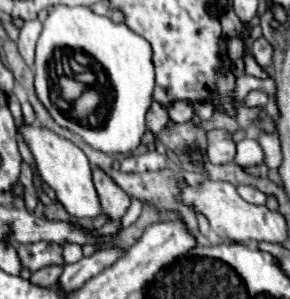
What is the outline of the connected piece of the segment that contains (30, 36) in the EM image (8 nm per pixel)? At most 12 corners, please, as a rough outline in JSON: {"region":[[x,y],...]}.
{"region":[[27,20],[17,40],[19,54],[33,68],[39,20]]}

